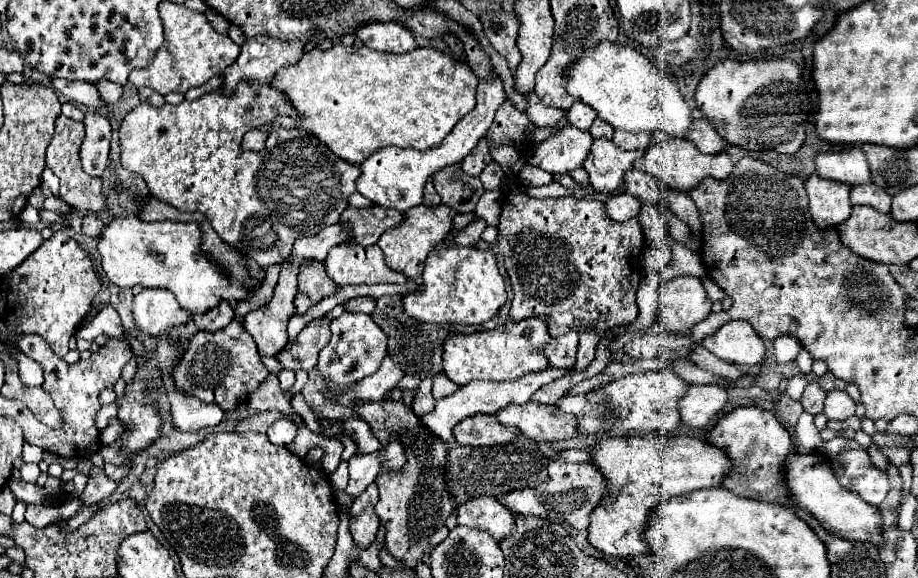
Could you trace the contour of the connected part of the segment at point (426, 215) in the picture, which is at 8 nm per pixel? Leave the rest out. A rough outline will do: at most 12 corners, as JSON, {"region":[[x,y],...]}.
{"region":[[420,205],[378,245],[392,269],[420,287],[430,249],[446,239],[456,211]]}

